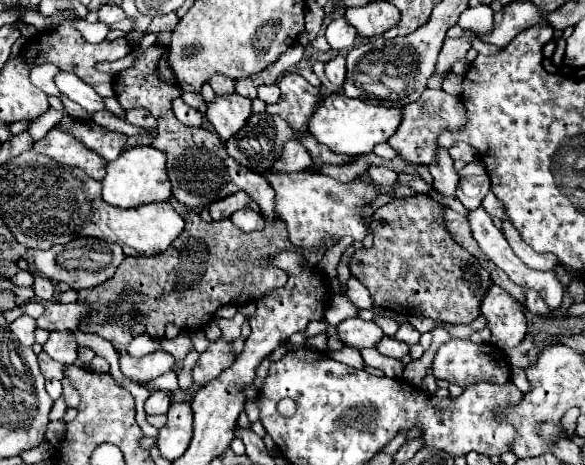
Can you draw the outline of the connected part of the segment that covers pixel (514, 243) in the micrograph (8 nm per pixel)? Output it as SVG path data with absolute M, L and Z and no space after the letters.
M509 220L502 221L503 234L514 253L531 269L539 271L555 270L558 260L552 253L540 254L524 243L517 229Z

